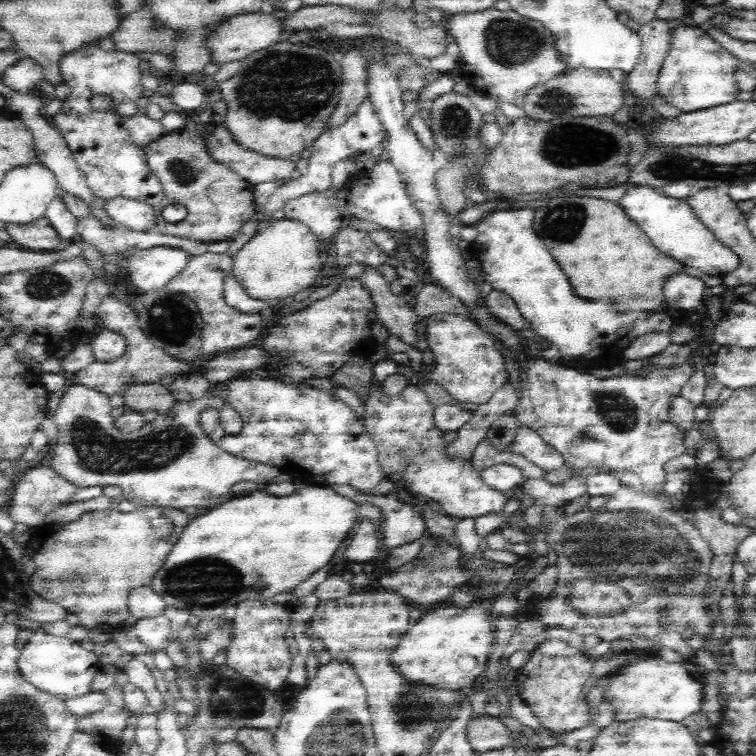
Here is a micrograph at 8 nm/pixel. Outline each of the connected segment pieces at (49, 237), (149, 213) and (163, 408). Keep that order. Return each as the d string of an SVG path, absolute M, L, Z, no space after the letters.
M45 216L29 223L6 223L5 230L10 234L13 242L27 246L32 251L52 251L61 240L56 229Z
M114 198L104 204L104 209L118 226L132 232L152 232L156 230L156 211L143 202Z
M161 384L129 385L122 396L126 411L142 415L154 412L156 416L168 416L179 402L171 390L167 390Z

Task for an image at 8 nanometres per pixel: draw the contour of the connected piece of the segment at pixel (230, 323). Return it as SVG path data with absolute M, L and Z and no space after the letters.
M210 251L193 256L186 268L178 276L175 276L163 288L167 292L181 294L189 298L197 306L204 329L200 348L200 361L208 362L220 354L246 348L258 342L264 322L259 314L240 314L228 306L224 296L224 282L231 274L233 258L225 253L216 254Z

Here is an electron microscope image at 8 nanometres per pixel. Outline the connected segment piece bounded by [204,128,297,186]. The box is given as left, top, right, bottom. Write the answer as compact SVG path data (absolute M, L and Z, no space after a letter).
M227 128L216 130L204 141L216 161L228 165L252 186L260 182L283 183L297 175L297 158L278 158L248 150L234 140Z

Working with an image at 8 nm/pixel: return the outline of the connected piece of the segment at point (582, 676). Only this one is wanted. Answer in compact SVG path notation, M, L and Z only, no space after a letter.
M548 637L539 644L527 659L524 666L515 671L514 688L541 726L553 734L565 734L588 726L593 719L589 716L586 699L580 694L592 674L593 661L562 639L554 637Z

